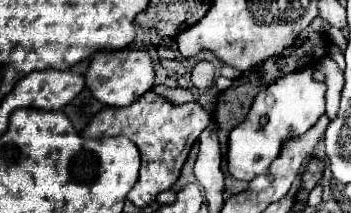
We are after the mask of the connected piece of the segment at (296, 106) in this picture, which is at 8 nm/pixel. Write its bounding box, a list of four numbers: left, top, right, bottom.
[227,67,325,181]

